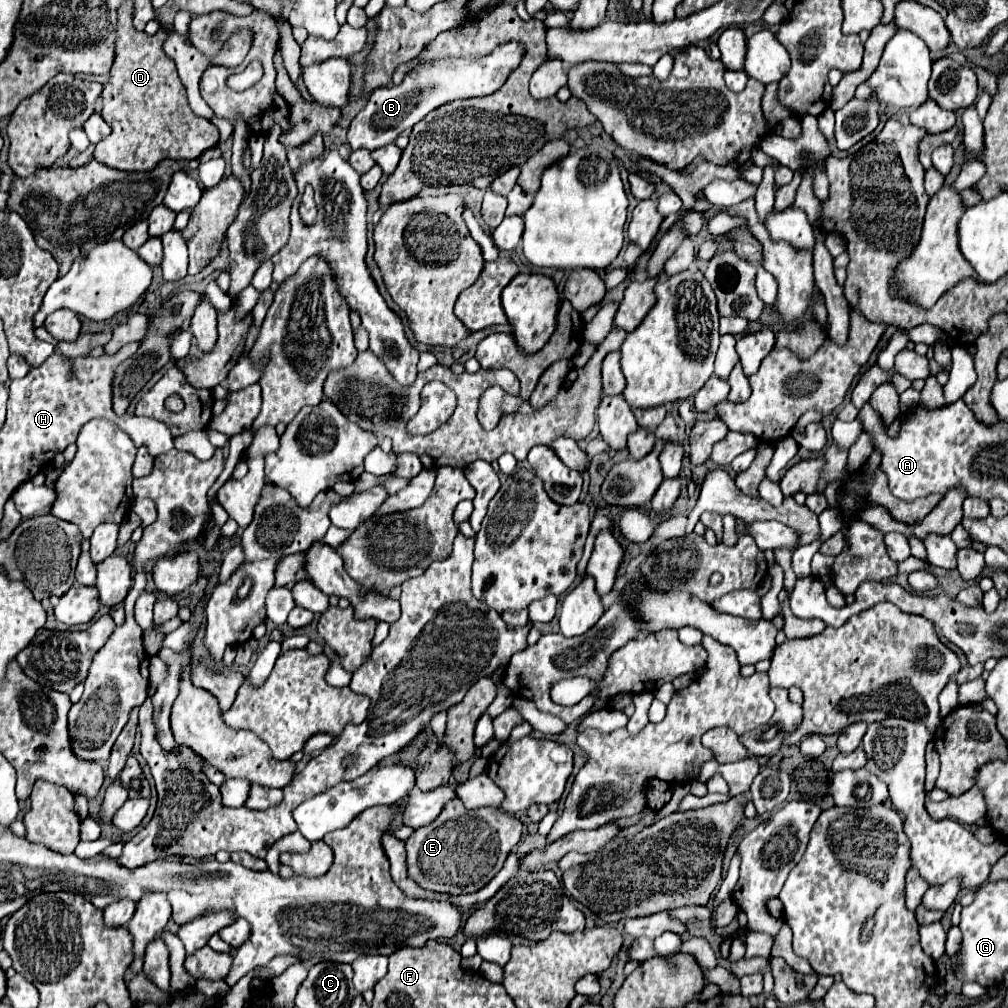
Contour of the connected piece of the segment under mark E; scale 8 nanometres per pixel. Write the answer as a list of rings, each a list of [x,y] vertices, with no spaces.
[[[460,799],[448,801],[440,815],[416,829],[404,843],[408,851],[408,875],[422,887],[436,893],[476,893],[502,869],[512,847],[518,845],[522,823],[500,807],[468,811]]]

